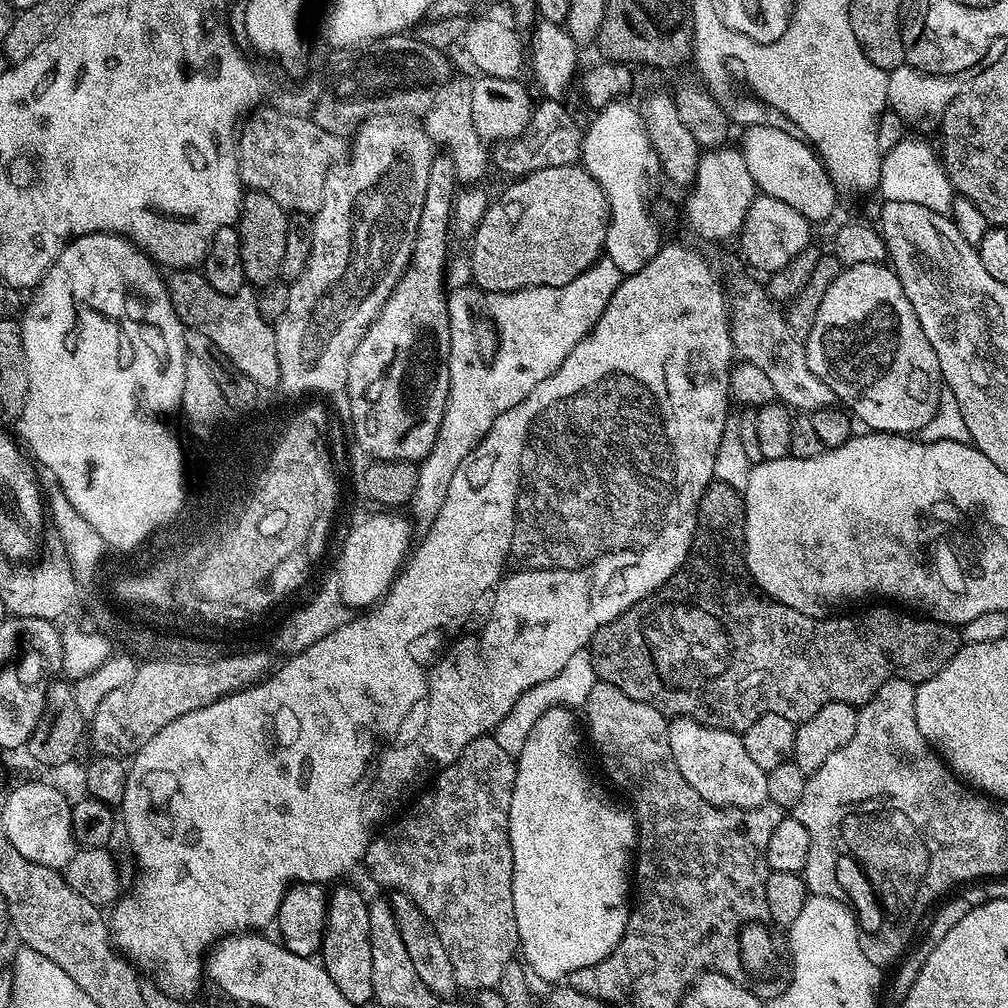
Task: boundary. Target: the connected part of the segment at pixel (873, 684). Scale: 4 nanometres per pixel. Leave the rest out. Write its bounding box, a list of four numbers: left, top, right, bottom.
[590,482,962,734]

